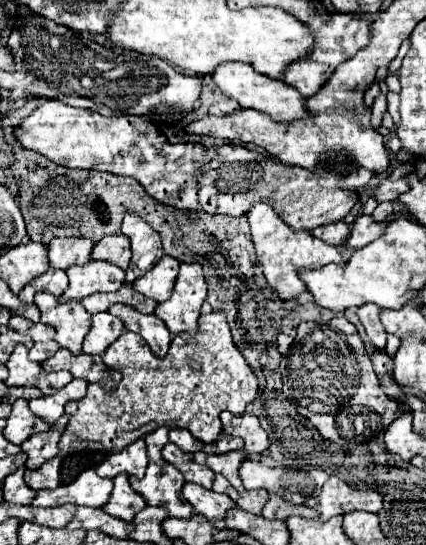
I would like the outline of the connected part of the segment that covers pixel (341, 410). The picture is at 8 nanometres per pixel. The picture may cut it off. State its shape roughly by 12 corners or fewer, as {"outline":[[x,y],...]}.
{"outline":[[346,319],[298,325],[284,393],[344,447],[398,417]]}

